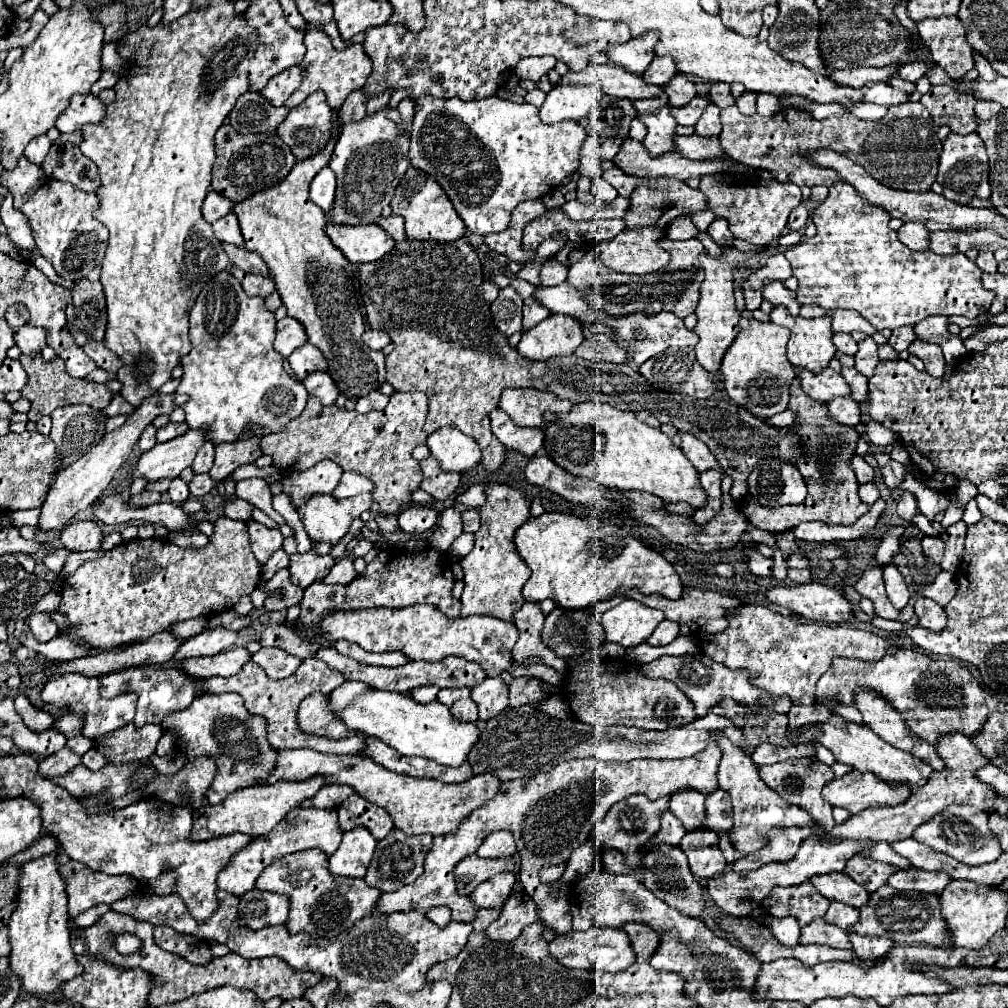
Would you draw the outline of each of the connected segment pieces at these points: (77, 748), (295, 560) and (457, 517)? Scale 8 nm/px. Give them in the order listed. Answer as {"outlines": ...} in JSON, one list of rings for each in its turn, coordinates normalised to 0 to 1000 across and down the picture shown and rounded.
{"outlines":[[[[76,729],[76,731],[72,731],[72,733],[66,735],[66,741],[70,741],[70,743],[72,743],[74,747],[78,747],[78,749],[82,749],[84,745],[88,745],[90,739],[92,739],[92,735],[86,733],[86,731],[82,731],[82,729]]],[[[305,547],[301,551],[293,549],[287,555],[289,576],[295,582],[305,584],[309,578],[320,576],[330,561],[332,561],[332,555],[328,551],[314,551],[313,547]]],[[[445,503],[445,505],[441,505],[441,507],[438,509],[438,513],[436,513],[436,517],[434,517],[434,523],[432,523],[430,531],[426,533],[426,541],[428,541],[430,545],[434,545],[434,547],[443,549],[445,543],[447,543],[447,539],[449,539],[457,529],[459,529],[459,525],[457,525],[457,509],[455,509],[455,505]]]]}

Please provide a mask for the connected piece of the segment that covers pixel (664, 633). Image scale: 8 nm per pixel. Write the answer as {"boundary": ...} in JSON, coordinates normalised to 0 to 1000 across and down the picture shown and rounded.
{"boundary":[[[658,616],[654,618],[654,622],[648,626],[648,630],[642,634],[644,640],[664,640],[670,632],[674,630],[674,618],[668,618],[668,616]]]}

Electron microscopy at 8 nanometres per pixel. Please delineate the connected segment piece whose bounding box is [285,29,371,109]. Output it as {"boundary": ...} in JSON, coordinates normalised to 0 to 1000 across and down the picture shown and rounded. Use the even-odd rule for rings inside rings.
{"boundary":[[[309,29],[303,35],[303,47],[305,47],[305,53],[303,53],[303,59],[299,61],[299,66],[303,68],[303,78],[301,78],[299,86],[283,100],[283,106],[291,108],[299,100],[303,100],[303,96],[307,96],[309,92],[318,88],[322,92],[328,108],[336,108],[338,102],[344,98],[344,94],[348,90],[356,88],[358,84],[364,82],[364,76],[368,74],[368,63],[366,63],[366,57],[362,55],[362,51],[360,51],[360,45],[350,43],[346,49],[332,51],[326,37],[320,31]]]}

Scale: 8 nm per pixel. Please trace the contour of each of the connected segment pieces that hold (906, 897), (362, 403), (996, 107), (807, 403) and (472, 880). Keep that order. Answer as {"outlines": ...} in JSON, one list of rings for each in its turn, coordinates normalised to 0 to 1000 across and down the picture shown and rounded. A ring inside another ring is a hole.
{"outlines":[[[[882,878],[870,882],[862,898],[854,902],[854,912],[844,920],[852,928],[870,928],[882,930],[894,938],[926,938],[926,939],[941,939],[941,926],[938,922],[938,914],[934,910],[934,898],[930,888],[918,888],[910,884],[890,884]]],[[[370,388],[370,390],[362,392],[362,394],[356,394],[356,398],[354,398],[354,408],[356,408],[356,410],[378,408],[378,406],[384,404],[384,400],[386,400],[386,394],[384,394],[384,392],[380,392],[378,388]]],[[[969,100],[967,104],[967,114],[977,120],[977,118],[983,118],[985,114],[991,114],[995,110],[995,106],[991,102],[985,102],[985,100]]],[[[791,374],[785,380],[785,396],[783,396],[783,406],[791,412],[787,424],[777,424],[775,428],[787,430],[793,434],[797,439],[797,451],[793,455],[793,467],[803,483],[803,491],[795,501],[779,501],[779,503],[755,503],[745,491],[737,495],[735,499],[735,509],[741,513],[743,519],[747,519],[751,525],[763,527],[763,529],[777,529],[785,527],[791,523],[795,517],[814,517],[822,521],[844,521],[846,513],[852,513],[862,507],[862,501],[858,501],[852,491],[852,479],[850,473],[846,471],[846,463],[842,463],[842,455],[846,455],[852,430],[846,424],[834,422],[822,412],[820,400],[811,400],[809,396],[803,396],[795,388],[795,380],[791,380]]],[[[465,848],[451,858],[453,886],[467,888],[471,884],[471,880],[475,880],[479,874],[487,872],[493,866],[501,866],[501,864],[509,864],[509,862],[511,862],[509,850],[477,852],[473,848]]]]}

